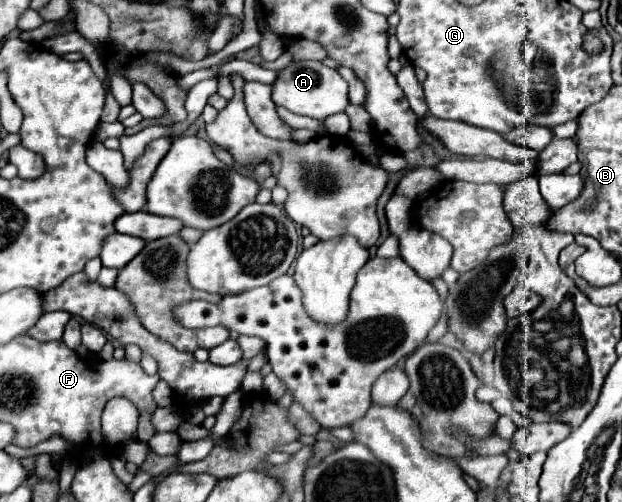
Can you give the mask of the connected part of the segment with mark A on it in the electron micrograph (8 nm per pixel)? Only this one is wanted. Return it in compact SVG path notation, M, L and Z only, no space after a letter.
M291 62L279 72L277 82L273 84L273 102L285 106L293 114L311 116L315 120L325 120L327 116L339 114L347 108L347 82L337 74L337 70L323 66L321 62Z

